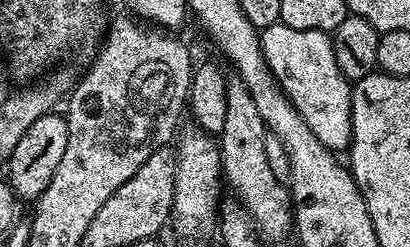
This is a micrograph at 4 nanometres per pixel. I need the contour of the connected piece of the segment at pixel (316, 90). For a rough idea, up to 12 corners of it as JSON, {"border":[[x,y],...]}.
{"border":[[260,31],[278,85],[331,151],[352,141],[353,84],[329,32]]}

